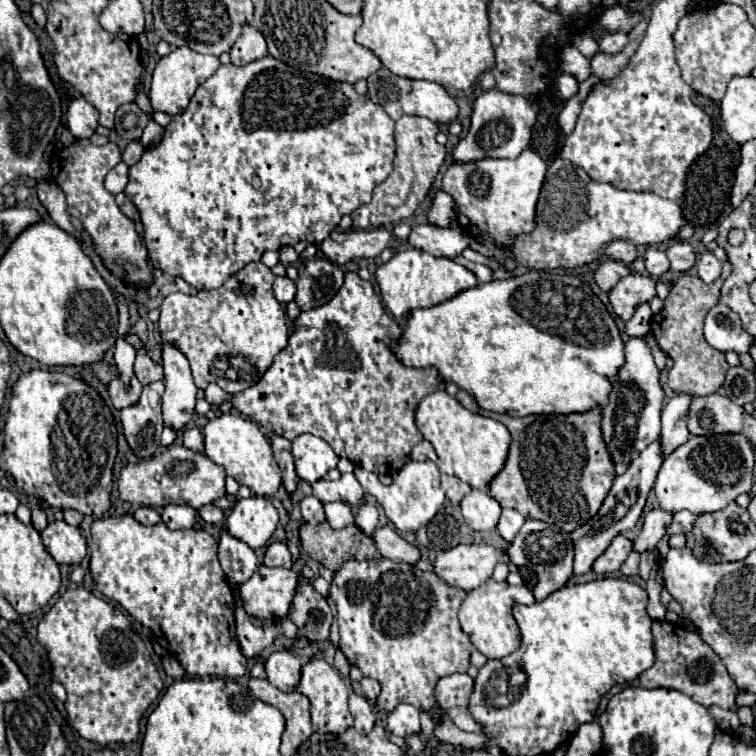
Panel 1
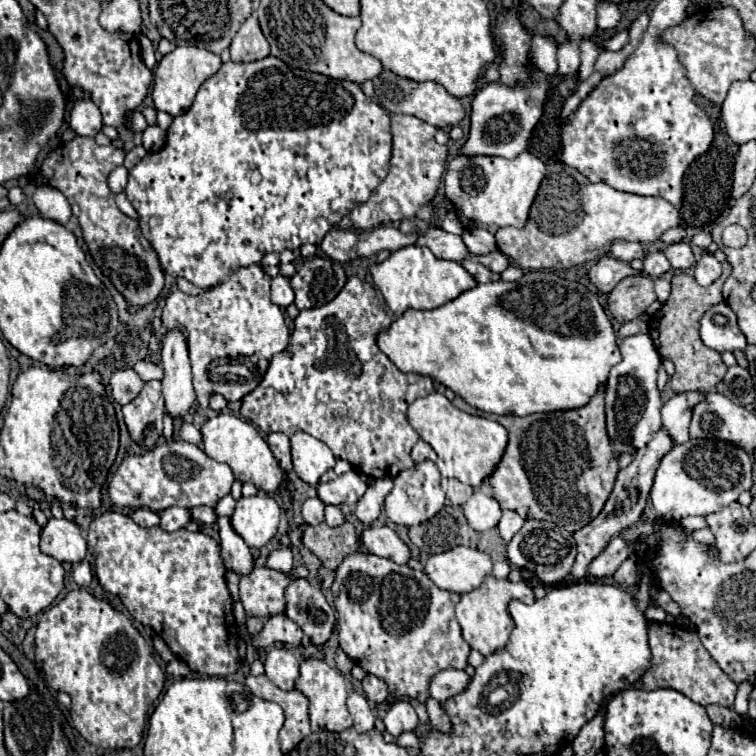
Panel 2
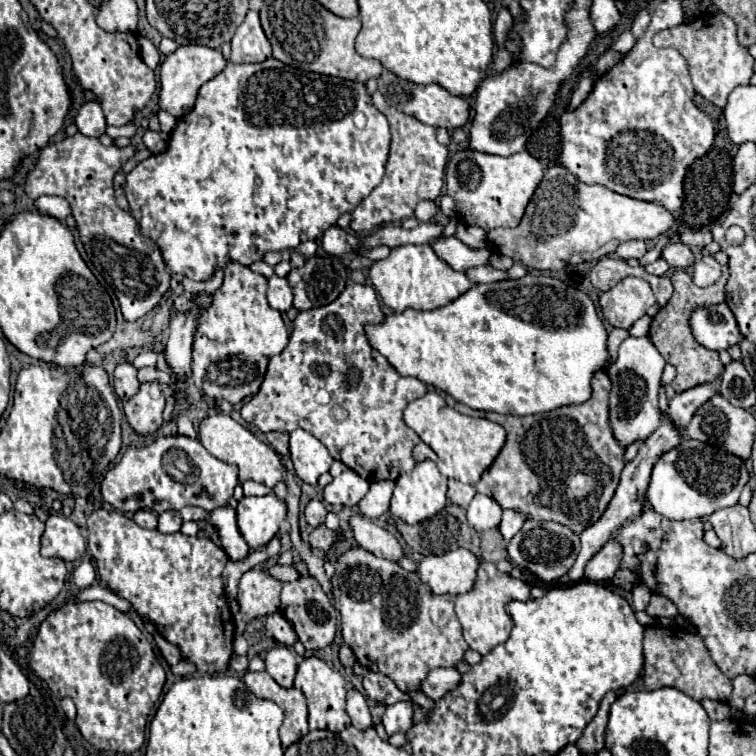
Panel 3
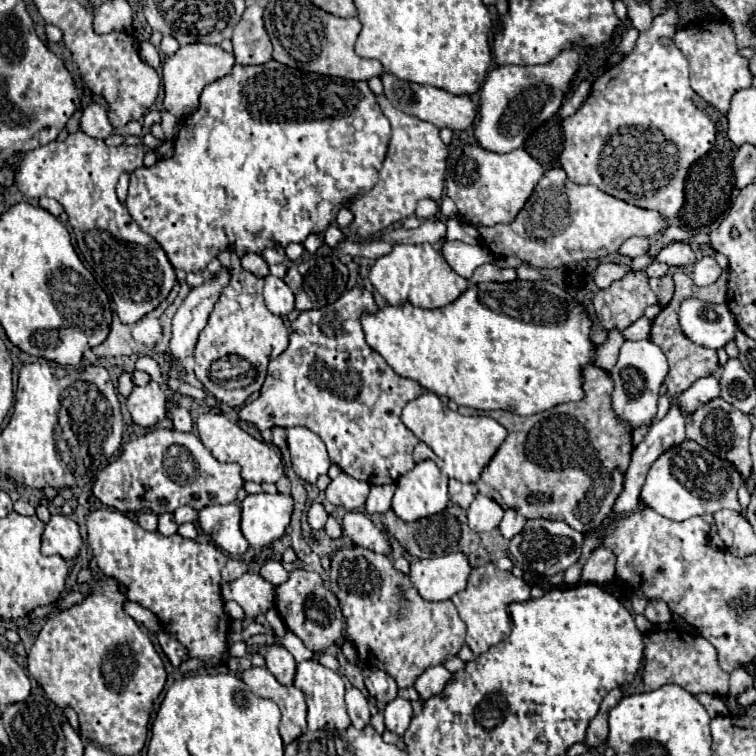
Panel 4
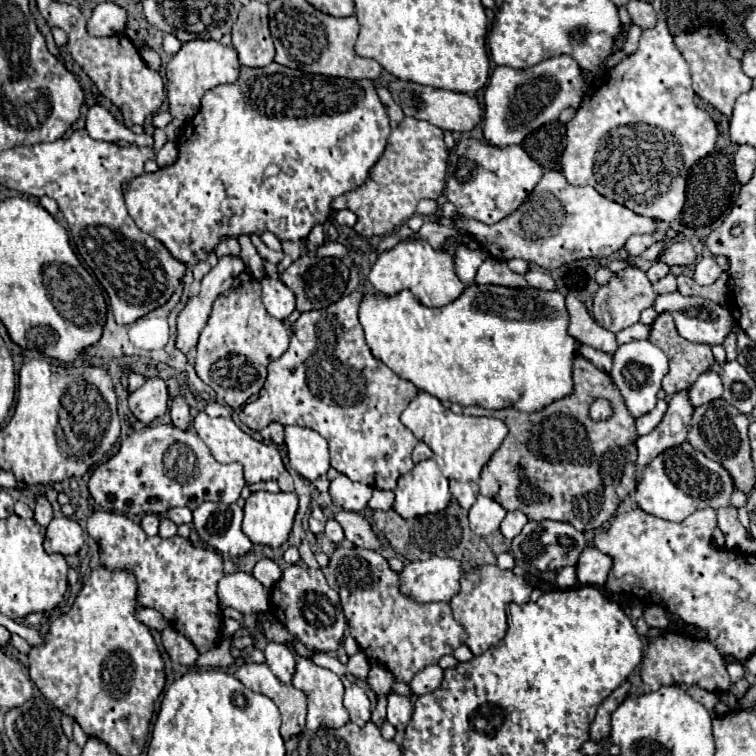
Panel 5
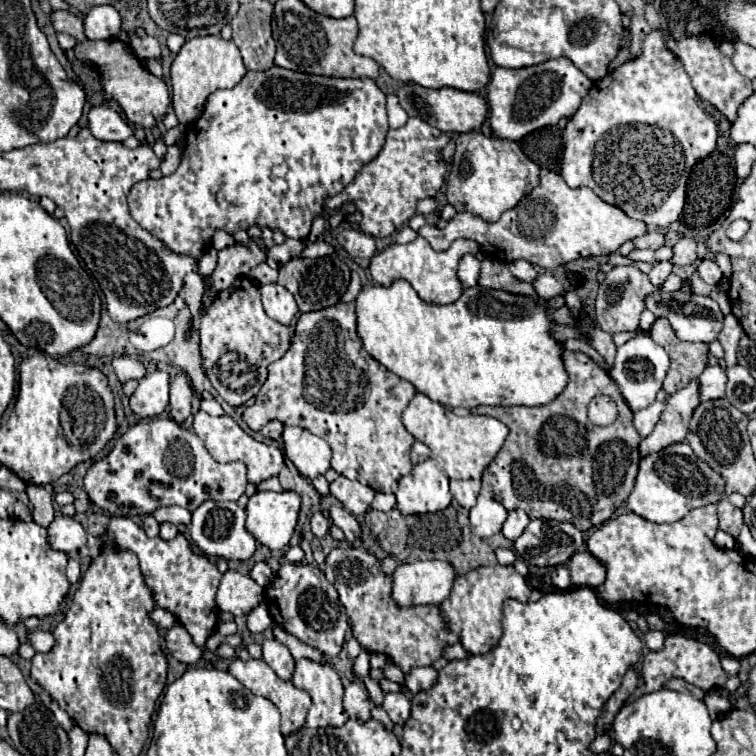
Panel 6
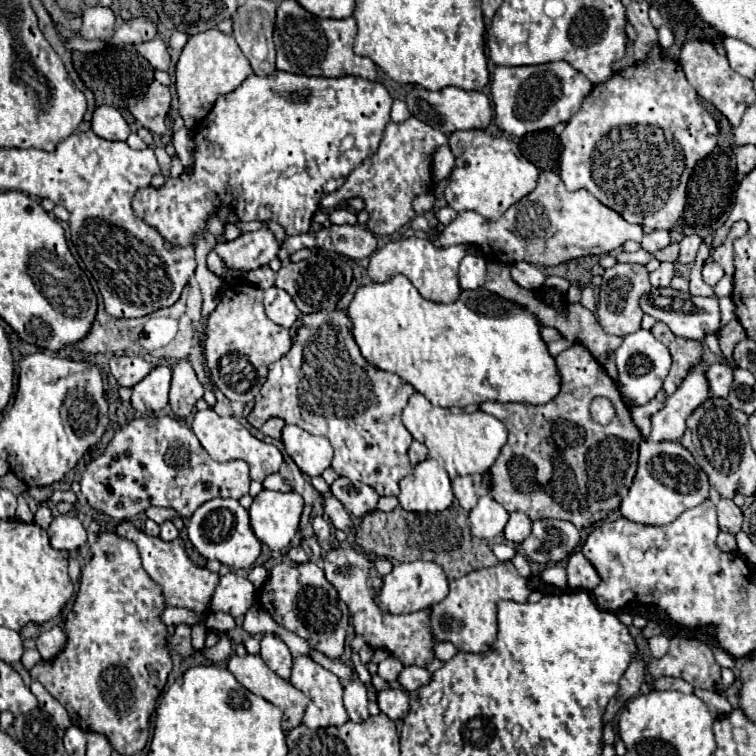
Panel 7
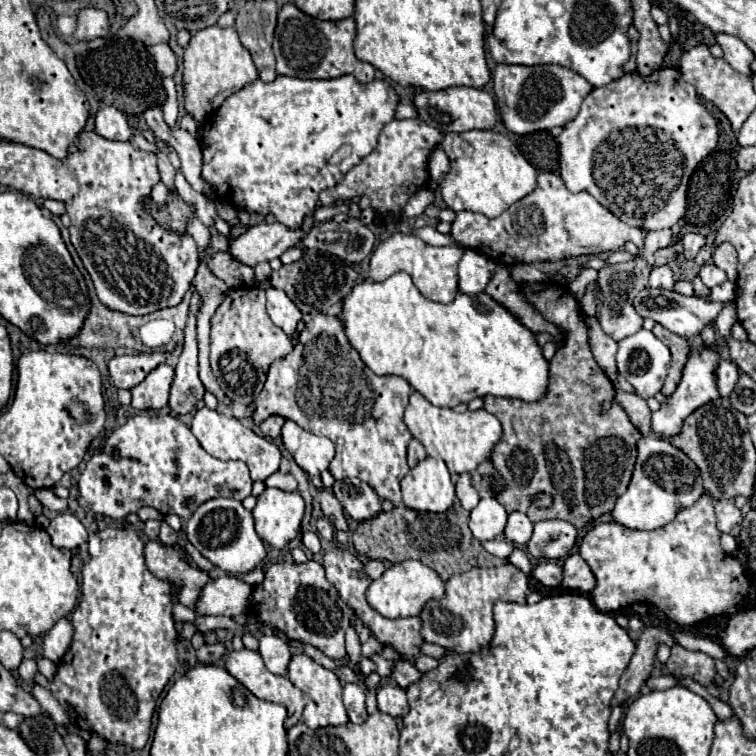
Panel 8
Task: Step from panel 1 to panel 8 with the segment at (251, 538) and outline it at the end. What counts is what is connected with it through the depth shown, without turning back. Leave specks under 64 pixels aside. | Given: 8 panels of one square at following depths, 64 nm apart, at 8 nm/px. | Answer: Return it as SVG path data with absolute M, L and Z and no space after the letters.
M266 488L252 510L258 536L274 548L284 548L300 534L304 500L298 492Z

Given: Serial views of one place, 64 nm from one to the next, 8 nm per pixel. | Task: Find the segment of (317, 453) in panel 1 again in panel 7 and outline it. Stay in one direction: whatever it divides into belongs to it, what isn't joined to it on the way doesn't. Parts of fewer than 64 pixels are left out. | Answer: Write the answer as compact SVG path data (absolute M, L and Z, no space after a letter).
M286 424L282 430L282 442L288 456L298 464L306 476L320 476L332 462L332 444L328 438L308 434L306 430Z

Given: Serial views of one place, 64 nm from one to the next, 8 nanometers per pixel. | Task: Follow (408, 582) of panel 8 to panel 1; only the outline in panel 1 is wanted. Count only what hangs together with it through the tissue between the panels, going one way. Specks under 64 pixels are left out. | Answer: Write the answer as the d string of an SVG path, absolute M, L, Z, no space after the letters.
M458 544L436 556L434 574L452 588L470 592L482 586L500 558L500 552L486 544Z

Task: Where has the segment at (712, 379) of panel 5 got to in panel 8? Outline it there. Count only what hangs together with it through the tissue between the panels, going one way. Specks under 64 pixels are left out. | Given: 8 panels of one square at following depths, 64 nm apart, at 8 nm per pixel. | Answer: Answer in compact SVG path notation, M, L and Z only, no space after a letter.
M722 360L720 368L716 368L716 378L718 378L720 394L726 398L734 390L736 382L740 380L740 370L732 360Z

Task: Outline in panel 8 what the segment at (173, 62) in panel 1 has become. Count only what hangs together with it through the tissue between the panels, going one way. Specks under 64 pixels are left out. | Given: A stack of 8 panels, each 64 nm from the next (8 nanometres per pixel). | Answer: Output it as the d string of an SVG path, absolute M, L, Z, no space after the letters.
M210 26L192 36L184 52L184 92L186 110L194 116L194 120L208 120L226 98L234 96L254 80L258 80L258 68L250 50L242 46L236 28Z

